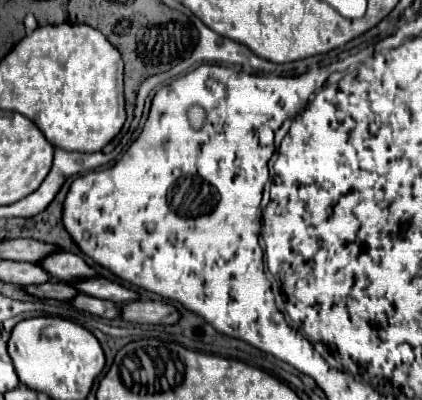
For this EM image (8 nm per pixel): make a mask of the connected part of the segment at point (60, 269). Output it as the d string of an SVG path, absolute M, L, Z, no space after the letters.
M52 252L48 254L46 258L40 260L42 268L46 268L46 272L52 276L52 278L58 278L58 280L80 280L80 278L86 278L86 276L96 276L96 272L76 254L70 254L70 252Z

